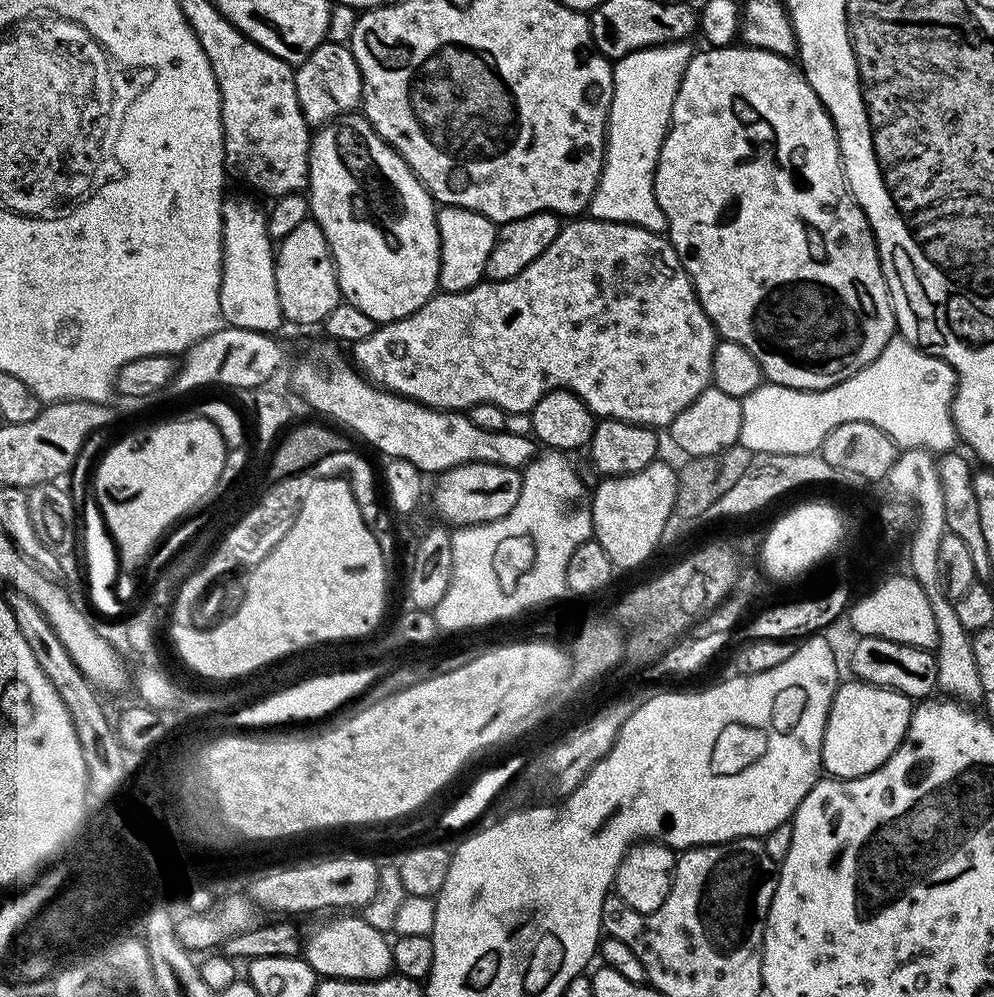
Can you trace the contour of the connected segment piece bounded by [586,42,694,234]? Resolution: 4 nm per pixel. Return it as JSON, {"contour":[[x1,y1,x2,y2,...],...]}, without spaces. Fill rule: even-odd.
{"contour":[[679,42,638,49,613,63,614,90,608,115,608,138,604,141,604,165,586,209,591,219,667,233,668,219,656,201,654,178,662,142,672,123,672,107,680,77,694,55,690,45]]}

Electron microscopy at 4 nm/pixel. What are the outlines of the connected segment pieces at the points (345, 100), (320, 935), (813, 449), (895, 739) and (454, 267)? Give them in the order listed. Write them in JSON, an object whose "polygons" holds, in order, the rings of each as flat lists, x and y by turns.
{"polygons":[[[329,38,319,44,301,64,295,65,294,68,298,106,302,110,304,121,310,126,327,124,337,116,355,113,362,104,364,83,362,74,358,70,358,62,347,43,335,44,334,40]],[[344,914,341,920,332,920,329,924,324,924,321,928,316,928,308,936,308,941,303,941,302,944,302,955,305,960,307,960,308,965,316,971,317,977,320,978,331,978,333,980,383,980,393,971,392,966,392,946,389,940,389,937,385,935,383,931,374,929,373,926,367,924,363,918,356,914]],[[894,338,882,350,882,354,878,354,878,358,874,358,874,362,870,362,862,370,858,370,858,374,854,374,850,378,846,378,842,382,838,382,838,386,830,386,821,392,799,392,793,388,787,388,781,384,773,384,771,382,761,383,759,388,755,388,749,396,743,397,740,401,742,406,742,430,740,431,740,439,738,444,746,447,753,454,765,452,768,455,806,455,808,453,819,453,824,446,824,440,838,426,842,426,846,422,870,422,874,426,878,426,878,430,882,430,897,446,901,449,923,448,933,454,943,454,953,451,957,447,958,437,956,435,956,424,952,420,952,399,956,397,956,369,951,368,944,360,939,360,936,356,931,356,929,352,923,352,921,348,916,348,910,341,903,338]],[[855,678,849,681,849,684,841,683,837,687,822,738,820,762,823,771,837,780,853,780,885,764,890,754,898,750,914,707,911,696]],[[449,204,437,207,436,221,440,235,439,291,470,290,485,279,486,258,490,258,490,250,494,250,497,225,493,224,490,218,486,218,474,210,466,210]]]}

